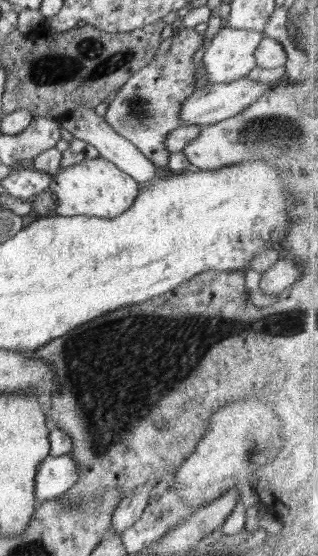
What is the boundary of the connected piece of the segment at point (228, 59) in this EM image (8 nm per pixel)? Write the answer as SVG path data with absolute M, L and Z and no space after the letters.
M223 24L203 56L207 82L225 84L247 77L257 67L254 52L262 39L261 32Z

